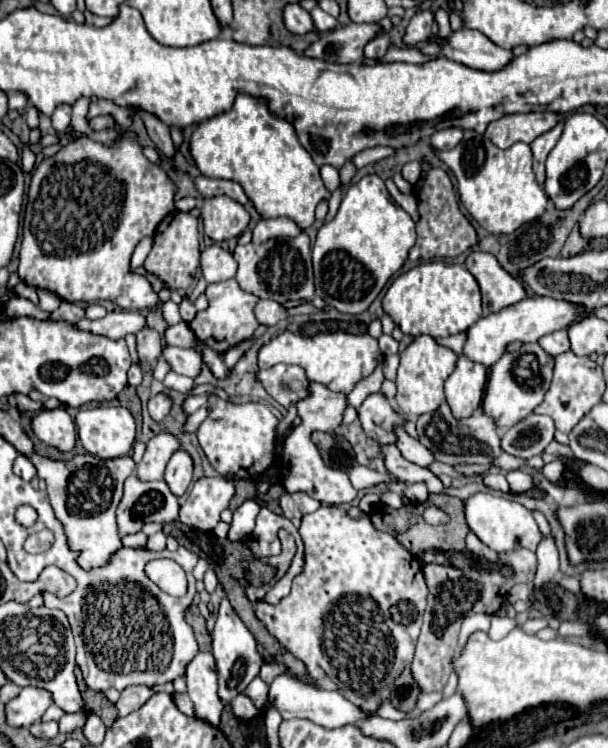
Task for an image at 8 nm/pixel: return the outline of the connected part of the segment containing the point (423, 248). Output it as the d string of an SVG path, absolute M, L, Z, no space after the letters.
M429 168L425 176L413 184L413 196L417 200L417 242L409 252L409 260L413 262L425 262L435 258L455 258L463 254L467 248L477 244L477 234L471 226L471 222L461 214L453 184L445 170L441 168Z

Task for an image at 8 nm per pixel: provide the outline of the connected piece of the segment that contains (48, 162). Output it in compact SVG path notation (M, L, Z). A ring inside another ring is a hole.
M123 134L121 140L117 140L117 144L113 148L101 144L101 142L95 142L87 136L81 136L73 142L69 142L65 148L61 148L55 156L51 158L43 158L41 164L35 166L33 170L33 178L31 178L31 184L29 184L29 200L27 200L27 208L25 208L25 218L23 218L23 240L21 240L21 252L19 252L19 280L25 282L27 286L33 286L33 288L43 288L43 290L49 290L53 294L57 294L61 300L67 300L67 302L87 302L87 304L95 304L95 302L103 302L103 300L109 300L117 306L121 306L123 310L137 310L137 312L155 312L159 310L159 296L155 294L151 282L141 276L141 274L135 274L131 270L131 256L133 256L133 250L135 246L139 244L141 238L145 236L153 236L155 234L155 228L159 226L159 222L171 214L175 210L175 204L173 204L173 194L175 194L175 186L169 182L167 174L157 166L157 164L151 164L145 156L143 156L143 150L141 146L137 144L135 136L133 134ZM31 226L37 226L37 238L31 230Z

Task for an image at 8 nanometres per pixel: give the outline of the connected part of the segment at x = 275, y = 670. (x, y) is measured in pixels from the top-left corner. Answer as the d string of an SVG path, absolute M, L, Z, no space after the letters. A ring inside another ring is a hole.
M269 662L267 666L261 666L261 672L259 672L259 678L263 682L273 682L277 676L281 676L283 672L287 672L287 666L279 664L279 662Z

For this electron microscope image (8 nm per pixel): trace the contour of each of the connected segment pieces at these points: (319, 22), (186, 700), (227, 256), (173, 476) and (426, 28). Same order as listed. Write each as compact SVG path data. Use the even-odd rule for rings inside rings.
M313 8L309 14L311 14L313 24L315 24L315 28L317 28L319 32L327 32L337 26L337 20L335 20L333 16L329 16L327 12L323 12L321 8Z
M173 692L173 694L171 694L171 698L173 698L175 706L177 706L177 708L179 708L183 714L187 714L187 716L191 716L191 714L193 714L191 698L189 698L187 694L177 694L177 692Z
M213 244L201 252L201 270L203 270L203 278L209 284L225 282L229 278L235 278L237 262L231 252Z
M177 450L165 470L165 480L175 496L183 496L193 476L193 458L185 450Z
M431 10L417 12L407 26L405 42L415 44L415 42L421 42L421 40L427 40L431 36L431 26L433 26L433 12Z

